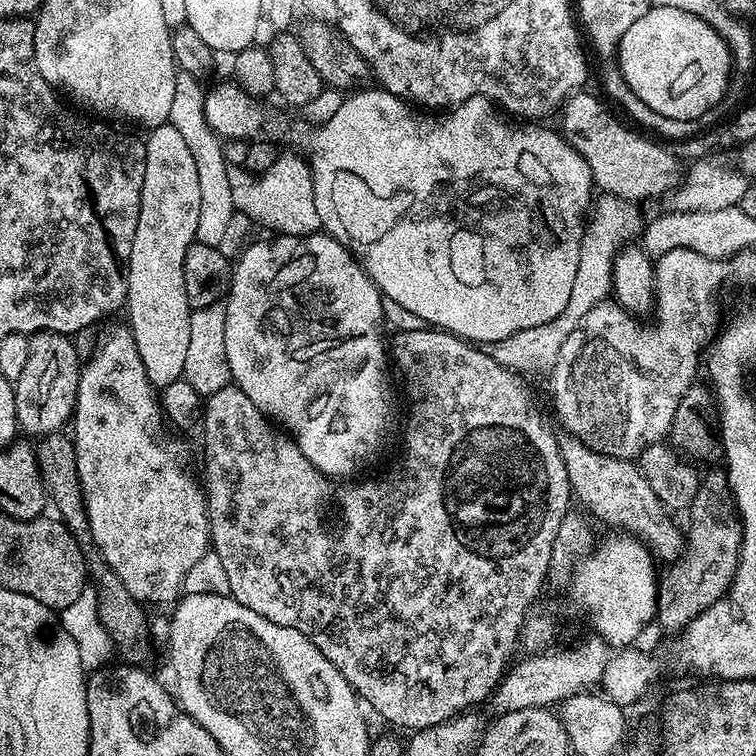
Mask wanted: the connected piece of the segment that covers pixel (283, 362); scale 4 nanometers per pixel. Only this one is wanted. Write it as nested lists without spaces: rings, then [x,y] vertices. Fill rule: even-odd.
[[[327,234],[303,236],[277,235],[276,240],[260,240],[240,256],[231,269],[230,283],[226,289],[226,358],[230,362],[232,383],[240,388],[254,406],[269,420],[287,432],[306,458],[319,472],[329,478],[348,478],[359,464],[364,464],[380,448],[388,423],[392,420],[392,384],[388,381],[390,360],[386,355],[386,340],[380,337],[380,319],[384,316],[385,301],[371,278],[364,273],[355,256]]]

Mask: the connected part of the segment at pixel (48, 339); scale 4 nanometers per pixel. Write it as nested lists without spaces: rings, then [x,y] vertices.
[[[33,332],[28,341],[30,355],[26,367],[14,382],[14,410],[19,431],[25,437],[43,438],[61,431],[73,419],[82,356],[76,353],[73,341],[61,332]]]

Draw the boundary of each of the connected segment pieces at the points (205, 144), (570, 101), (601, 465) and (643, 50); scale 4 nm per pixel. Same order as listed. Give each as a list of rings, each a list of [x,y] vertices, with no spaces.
[[[177,71],[174,82],[174,103],[170,106],[168,123],[174,125],[186,138],[186,146],[190,146],[190,154],[194,154],[194,166],[198,166],[198,187],[202,189],[202,207],[198,209],[197,241],[215,241],[215,236],[224,236],[228,232],[228,212],[230,201],[227,172],[229,165],[224,164],[224,148],[221,137],[212,131],[206,122],[204,98],[206,88],[197,77]]]
[[[588,90],[569,96],[562,105],[563,112],[564,117],[559,125],[562,135],[574,150],[578,150],[578,154],[582,154],[586,166],[590,166],[593,185],[601,193],[641,202],[652,200],[655,196],[667,197],[681,185],[682,166],[680,170],[679,158],[667,152],[662,145],[631,132],[622,121],[615,120],[600,105],[599,98],[591,96]]]
[[[575,438],[560,440],[562,462],[566,466],[568,481],[575,499],[580,499],[598,519],[609,524],[609,529],[619,530],[628,536],[640,539],[645,549],[657,561],[675,562],[680,559],[686,543],[685,533],[675,524],[664,503],[654,494],[650,482],[633,461],[619,460],[586,447]]]
[[[672,6],[649,7],[648,12],[642,14],[642,18],[638,18],[638,22],[634,22],[634,26],[630,26],[630,30],[626,30],[626,34],[622,34],[618,67],[624,76],[624,81],[628,83],[628,92],[631,93],[631,95],[636,95],[637,98],[645,104],[645,109],[647,109],[649,113],[654,110],[659,110],[664,116],[693,116],[694,110],[703,110],[704,108],[714,107],[723,99],[724,93],[729,91],[730,77],[734,72],[732,54],[727,46],[727,42],[724,41],[724,38],[713,30],[711,26],[708,25],[708,22],[704,21],[702,18],[696,17],[694,14],[686,13],[685,10],[675,9]]]

